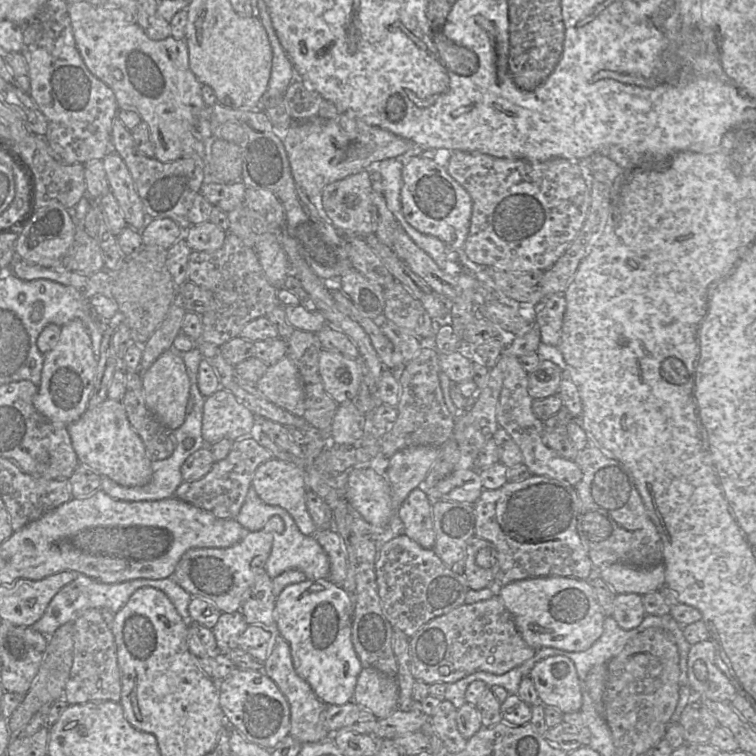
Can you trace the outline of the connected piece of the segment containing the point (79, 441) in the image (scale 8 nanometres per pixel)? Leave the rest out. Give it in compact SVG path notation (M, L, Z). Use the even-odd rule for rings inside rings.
M106 399L92 410L87 410L68 427L72 447L81 467L88 467L102 478L108 478L125 487L141 487L152 479L152 461L148 458L143 441L132 428L121 401Z

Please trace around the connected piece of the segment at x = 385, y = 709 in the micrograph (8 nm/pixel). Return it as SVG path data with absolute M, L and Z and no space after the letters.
M373 666L360 672L352 701L383 719L399 707L399 692L395 677L390 677Z

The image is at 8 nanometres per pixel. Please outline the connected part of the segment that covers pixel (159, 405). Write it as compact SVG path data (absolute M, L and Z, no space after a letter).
M173 348L165 351L147 370L141 370L140 375L147 408L168 429L179 428L185 421L191 385L180 353Z

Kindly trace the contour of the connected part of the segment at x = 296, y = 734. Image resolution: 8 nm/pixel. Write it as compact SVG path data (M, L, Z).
M277 636L277 642L270 656L262 663L262 671L276 683L289 703L289 736L299 740L303 744L319 742L326 738L328 731L322 724L321 713L328 705L320 700L310 685L296 673L293 667L290 645L281 636Z

